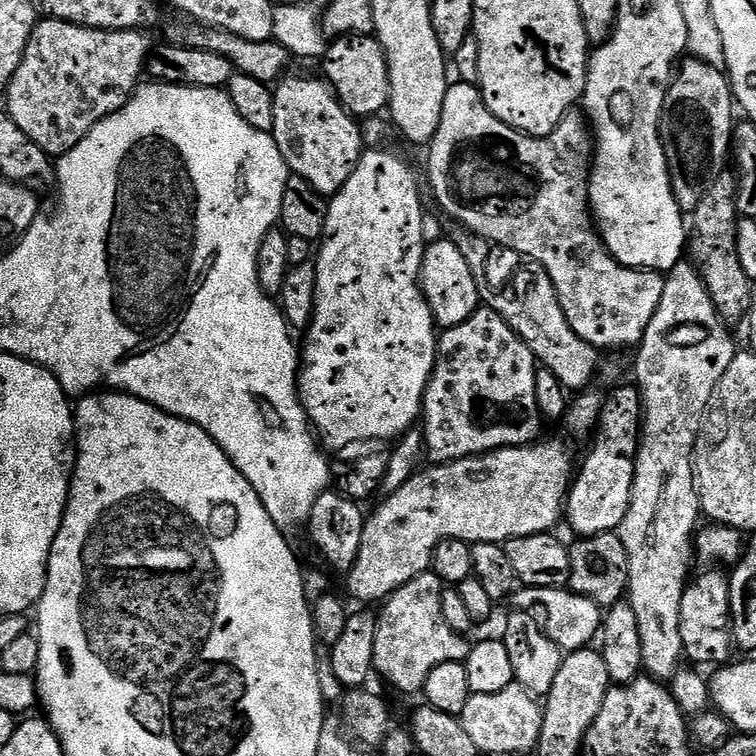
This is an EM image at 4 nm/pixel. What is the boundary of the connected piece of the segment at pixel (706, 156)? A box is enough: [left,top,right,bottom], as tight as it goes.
[660,58,734,214]

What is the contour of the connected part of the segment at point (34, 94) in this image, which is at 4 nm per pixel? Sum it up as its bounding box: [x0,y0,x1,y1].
[6,18,150,158]

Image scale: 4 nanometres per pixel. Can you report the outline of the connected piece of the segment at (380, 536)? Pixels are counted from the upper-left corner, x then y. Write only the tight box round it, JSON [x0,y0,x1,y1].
[346,440,574,606]

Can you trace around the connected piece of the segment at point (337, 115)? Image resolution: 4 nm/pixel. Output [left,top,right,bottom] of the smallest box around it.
[271,74,366,198]

